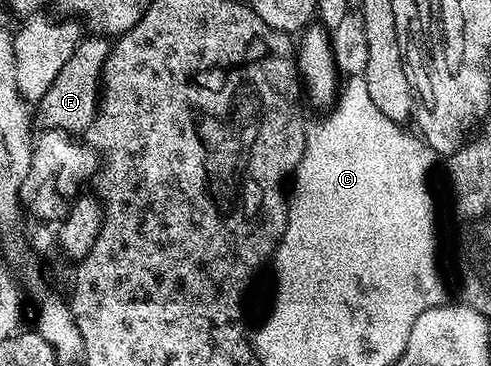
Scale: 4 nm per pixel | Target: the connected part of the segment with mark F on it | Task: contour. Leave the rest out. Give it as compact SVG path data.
M104 37L92 38L96 39L81 38L70 61L66 61L66 65L62 65L62 73L58 73L58 77L54 77L54 85L50 85L50 89L46 89L46 93L35 104L34 119L39 126L41 123L44 131L80 133L95 117L98 100L102 94L104 63L108 59L110 43Z

